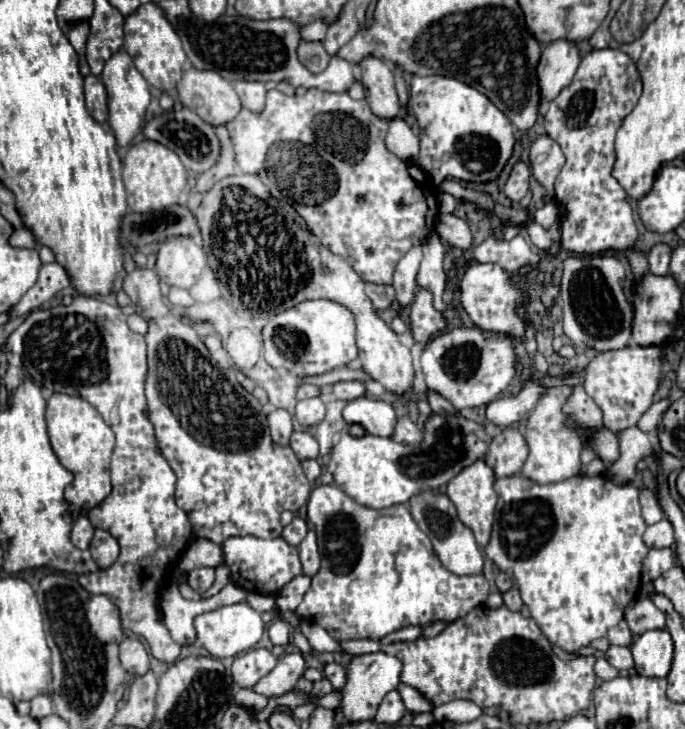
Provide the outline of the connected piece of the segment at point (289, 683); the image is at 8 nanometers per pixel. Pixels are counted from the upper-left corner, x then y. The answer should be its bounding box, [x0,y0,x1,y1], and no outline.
[253,652,305,698]

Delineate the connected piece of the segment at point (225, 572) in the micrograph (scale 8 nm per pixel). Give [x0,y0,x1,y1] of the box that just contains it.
[203,564,229,598]

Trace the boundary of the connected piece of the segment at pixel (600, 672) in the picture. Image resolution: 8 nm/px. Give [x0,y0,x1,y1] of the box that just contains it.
[595,658,619,680]

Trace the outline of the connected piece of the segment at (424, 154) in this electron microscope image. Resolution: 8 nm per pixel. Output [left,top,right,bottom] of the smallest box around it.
[409,76,513,184]

